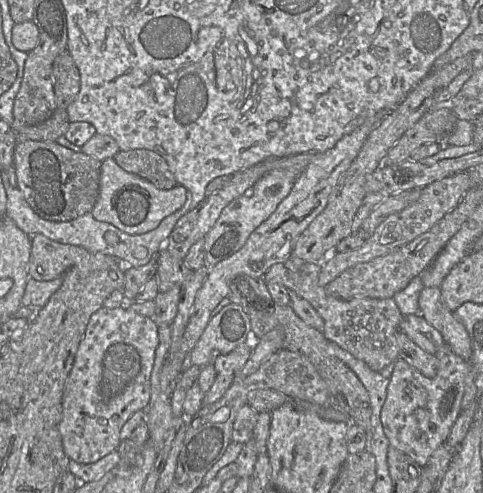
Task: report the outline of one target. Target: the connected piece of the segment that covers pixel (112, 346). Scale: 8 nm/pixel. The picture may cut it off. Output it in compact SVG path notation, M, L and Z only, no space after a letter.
M127 303L118 308L102 306L90 317L63 394L59 430L64 451L71 460L91 464L118 450L124 424L135 412L149 405L151 373L158 344L158 325L155 321L128 309Z

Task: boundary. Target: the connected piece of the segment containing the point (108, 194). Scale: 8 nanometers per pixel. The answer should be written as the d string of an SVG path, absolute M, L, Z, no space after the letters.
M107 158L101 162L99 195L91 214L96 220L110 223L127 234L144 234L179 210L186 201L186 193L187 189L182 185L159 189L148 180L124 171L114 158Z

